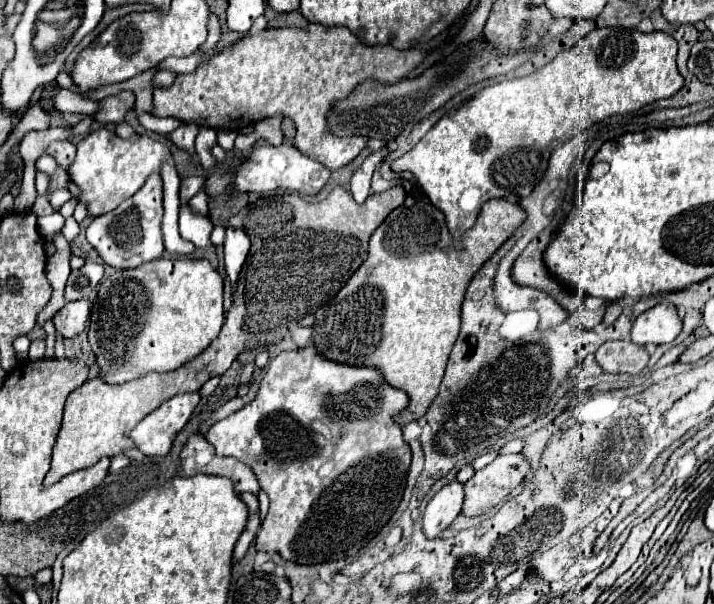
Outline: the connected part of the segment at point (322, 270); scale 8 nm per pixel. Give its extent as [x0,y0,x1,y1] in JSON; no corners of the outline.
[44,186,402,486]

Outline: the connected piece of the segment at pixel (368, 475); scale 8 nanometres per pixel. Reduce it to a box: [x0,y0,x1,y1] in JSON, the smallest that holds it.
[204,346,412,564]

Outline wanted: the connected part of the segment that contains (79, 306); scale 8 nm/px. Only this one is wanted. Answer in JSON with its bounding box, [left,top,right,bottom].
[54,300,90,338]

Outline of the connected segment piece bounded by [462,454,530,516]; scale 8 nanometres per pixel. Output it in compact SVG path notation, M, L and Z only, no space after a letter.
M522 454L498 456L494 462L476 470L464 484L464 516L478 516L496 506L506 494L510 494L526 476L528 462Z

